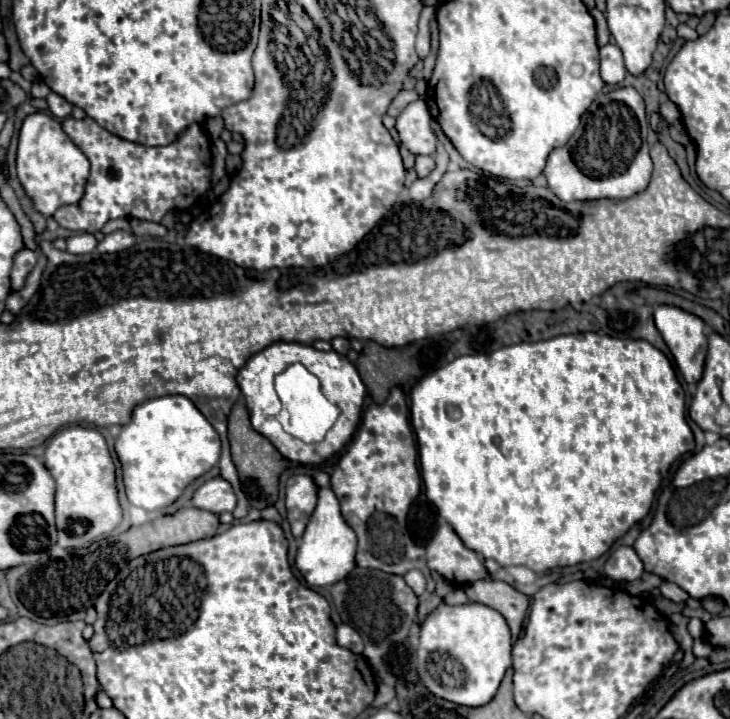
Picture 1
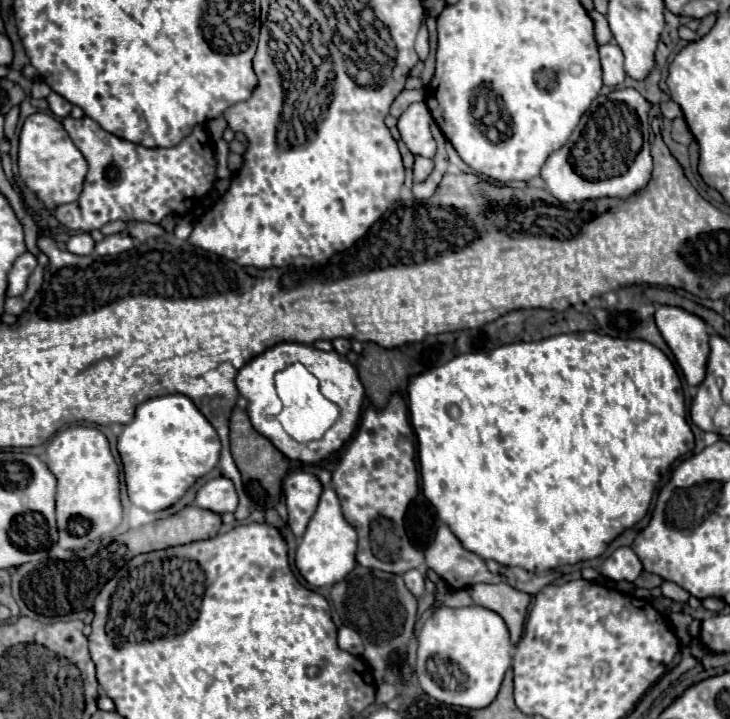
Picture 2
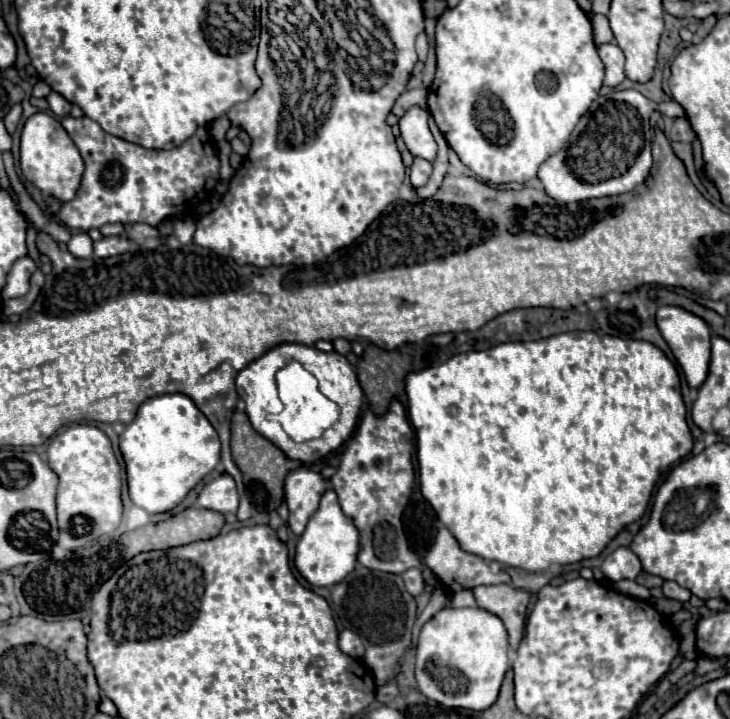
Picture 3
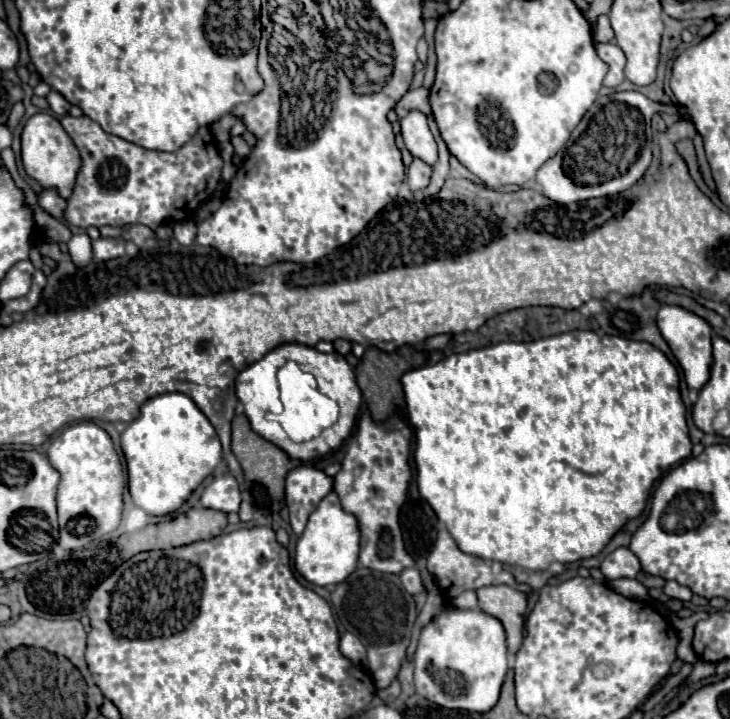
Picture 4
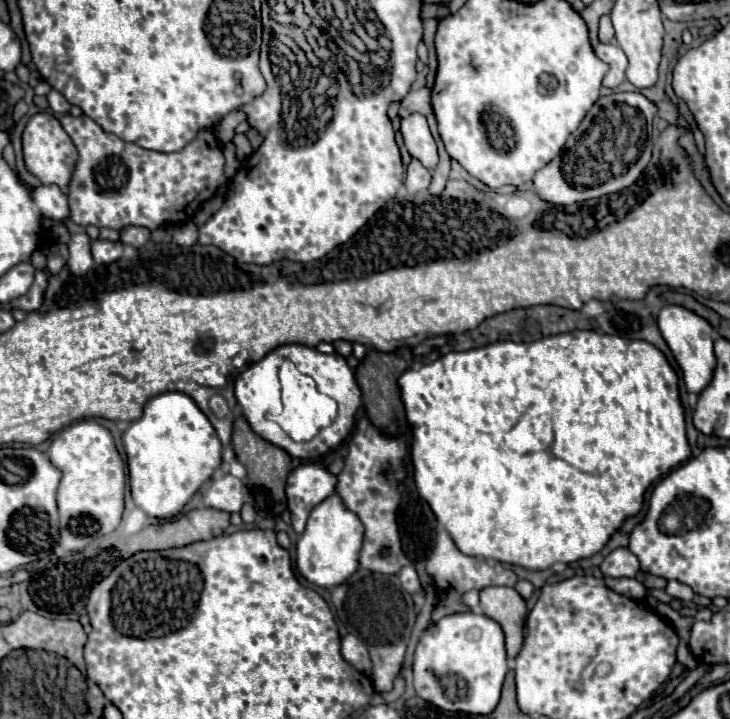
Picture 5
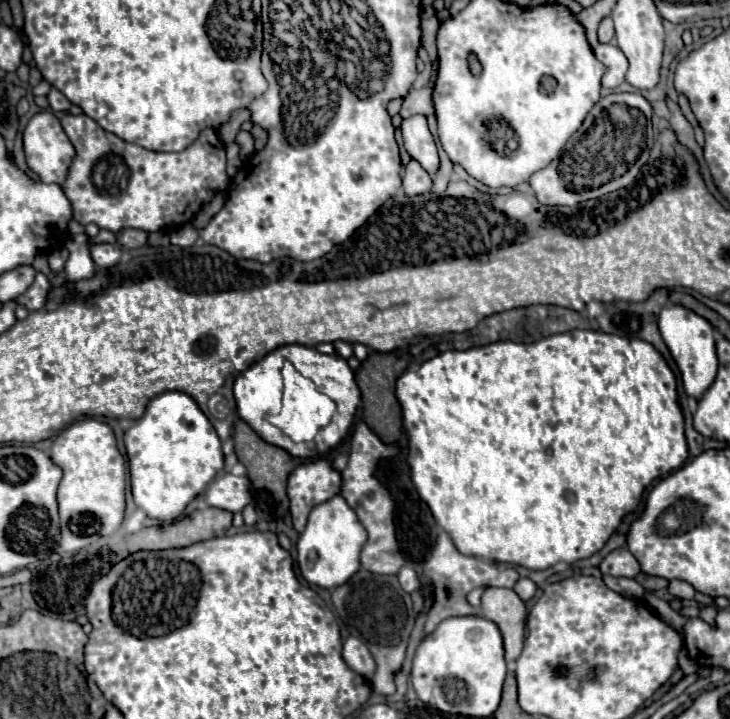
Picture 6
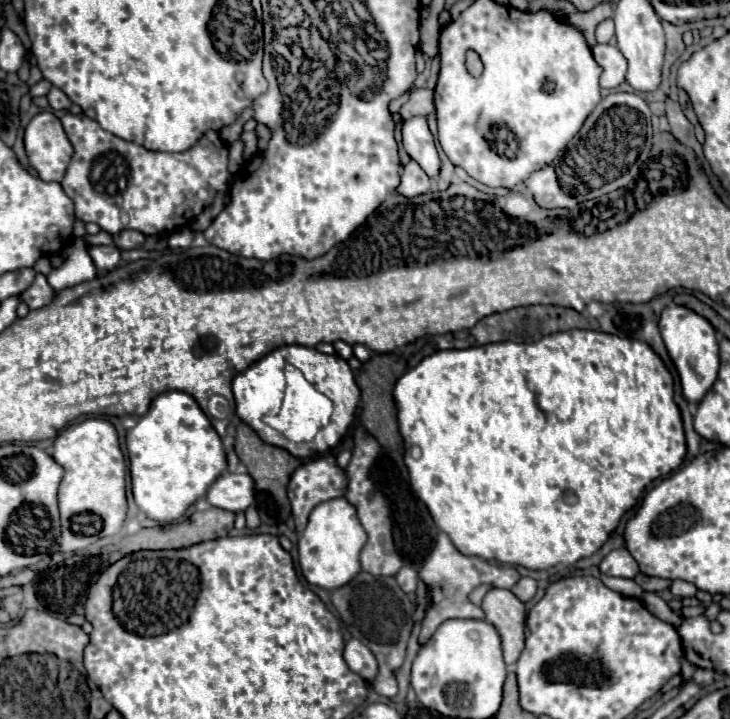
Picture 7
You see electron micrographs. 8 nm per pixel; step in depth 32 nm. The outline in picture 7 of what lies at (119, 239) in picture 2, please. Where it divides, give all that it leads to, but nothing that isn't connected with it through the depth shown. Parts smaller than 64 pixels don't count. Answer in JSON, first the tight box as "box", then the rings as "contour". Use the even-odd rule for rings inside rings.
{"box":[88,244,120,270],"contour":[[[110,244],[110,246],[90,246],[88,254],[90,254],[90,258],[92,258],[92,262],[98,270],[112,270],[120,262],[120,250],[114,244]]]}

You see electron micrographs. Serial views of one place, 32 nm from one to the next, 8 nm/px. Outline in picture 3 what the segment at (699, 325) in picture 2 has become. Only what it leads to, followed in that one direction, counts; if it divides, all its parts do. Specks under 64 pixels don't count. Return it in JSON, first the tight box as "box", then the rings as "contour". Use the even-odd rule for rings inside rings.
{"box":[656,306,710,388],"contour":[[[660,306],[656,312],[656,324],[668,342],[674,358],[678,360],[686,382],[690,388],[700,388],[708,378],[708,360],[710,360],[710,326],[696,314],[680,308],[680,306]]]}

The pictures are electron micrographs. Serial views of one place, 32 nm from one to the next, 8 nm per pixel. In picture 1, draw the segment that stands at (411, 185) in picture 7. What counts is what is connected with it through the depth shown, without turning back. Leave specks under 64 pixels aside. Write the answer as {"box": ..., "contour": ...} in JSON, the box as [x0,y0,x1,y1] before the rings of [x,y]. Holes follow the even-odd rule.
{"box":[414,156,434,178],"contour":[[[416,156],[416,166],[414,166],[414,170],[416,170],[416,174],[418,174],[418,178],[424,178],[424,176],[428,176],[432,170],[434,170],[434,158],[432,156]]]}

